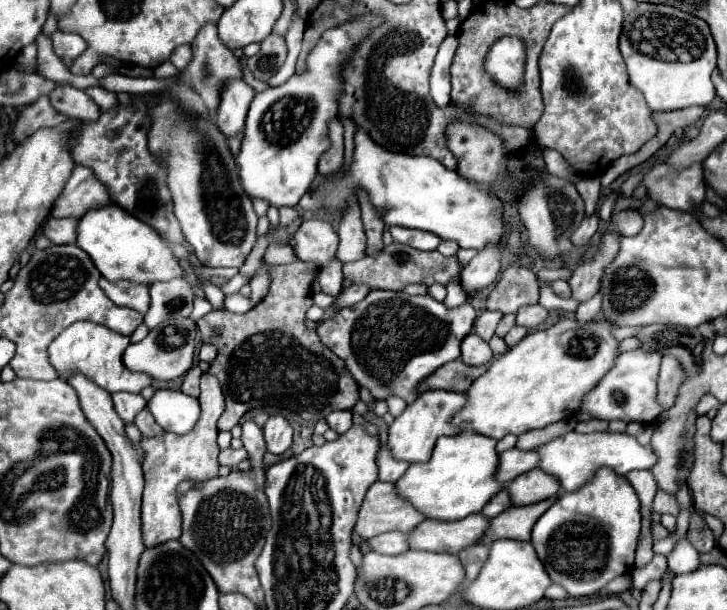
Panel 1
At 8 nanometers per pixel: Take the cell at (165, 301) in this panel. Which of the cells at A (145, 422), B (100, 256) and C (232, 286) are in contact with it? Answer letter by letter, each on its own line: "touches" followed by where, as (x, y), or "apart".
A: apart
B: touches (167, 280)
C: apart

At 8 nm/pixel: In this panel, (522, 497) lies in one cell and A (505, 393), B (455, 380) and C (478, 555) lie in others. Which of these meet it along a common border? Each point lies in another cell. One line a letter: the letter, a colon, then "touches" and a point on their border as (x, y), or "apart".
A: apart
B: apart
C: apart

